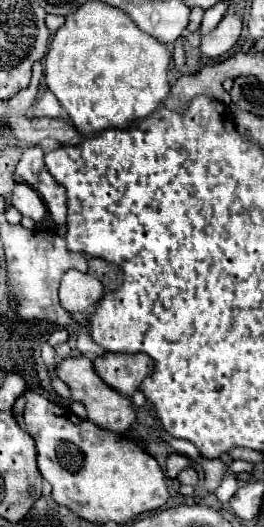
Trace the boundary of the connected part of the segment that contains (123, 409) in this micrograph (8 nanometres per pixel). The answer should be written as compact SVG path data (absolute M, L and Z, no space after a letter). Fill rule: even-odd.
M84 355L80 357L72 357L72 359L64 359L60 365L58 365L58 377L70 387L72 391L72 399L76 401L82 401L86 405L86 411L88 411L88 419L98 425L98 427L106 427L108 431L116 431L116 433L124 433L132 427L132 423L136 421L136 411L134 411L134 405L128 397L120 395L118 391L112 391L110 385L106 385L100 375L96 373L92 361Z

